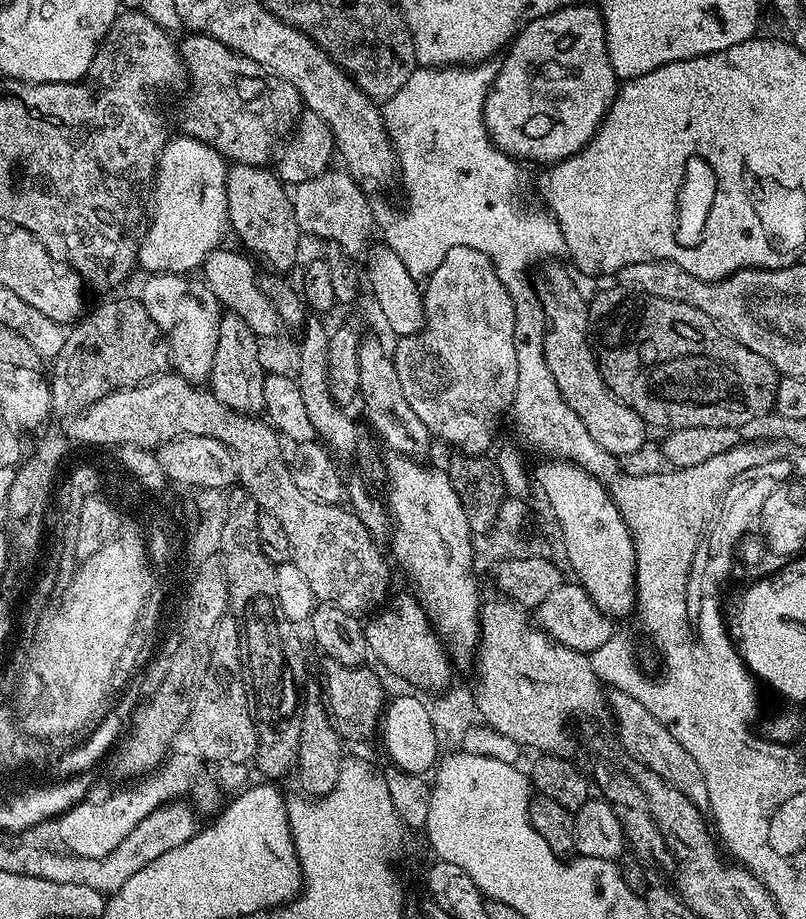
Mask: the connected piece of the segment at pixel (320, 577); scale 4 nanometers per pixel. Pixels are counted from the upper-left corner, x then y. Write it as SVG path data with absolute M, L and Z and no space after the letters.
M261 419L256 424L244 424L244 432L220 432L216 439L222 441L231 450L243 471L245 468L248 472L260 472L258 503L261 509L280 525L280 529L284 532L284 537L288 543L291 563L296 564L298 570L302 570L306 582L310 582L310 590L317 601L338 606L338 610L361 614L360 612L366 611L367 608L374 607L372 609L375 609L389 595L388 568L384 565L379 550L376 549L377 541L372 533L368 531L368 527L356 517L355 512L347 507L322 504L314 497L307 496L292 481L290 470L284 468L284 459L280 449L280 436L271 423Z

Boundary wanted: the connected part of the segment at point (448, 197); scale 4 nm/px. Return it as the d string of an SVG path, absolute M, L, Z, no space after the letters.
M492 62L443 68L420 66L410 74L410 78L406 78L406 82L394 95L383 101L384 125L392 140L398 180L400 176L408 191L408 209L405 212L384 212L381 216L379 213L378 224L384 227L383 243L392 248L398 258L402 258L402 266L406 266L417 282L431 276L442 258L446 258L446 250L454 250L454 246L470 246L484 252L486 258L492 260L502 286L506 286L514 302L514 338L517 347L532 348L538 337L536 318L545 317L544 308L534 289L533 277L530 272L528 276L524 268L504 268L504 260L496 253L495 246L506 246L506 258L512 262L519 258L520 252L548 252L555 244L563 245L564 235L551 215L527 216L519 208L516 195L520 192L521 165L488 137L484 125L484 103L496 77L496 70L497 65Z

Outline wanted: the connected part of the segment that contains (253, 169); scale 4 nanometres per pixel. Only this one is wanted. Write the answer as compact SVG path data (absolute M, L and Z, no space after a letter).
M236 162L228 170L226 194L228 223L231 231L236 231L237 238L245 244L243 247L257 261L265 260L273 273L288 274L284 272L290 271L296 260L296 247L302 241L302 233L294 218L292 197L284 181L267 167Z

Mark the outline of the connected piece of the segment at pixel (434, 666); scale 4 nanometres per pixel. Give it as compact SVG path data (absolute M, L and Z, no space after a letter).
M415 595L394 596L379 609L380 614L365 623L364 637L371 657L410 684L422 688L445 689L451 683L451 663L421 601Z

